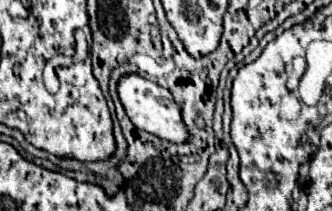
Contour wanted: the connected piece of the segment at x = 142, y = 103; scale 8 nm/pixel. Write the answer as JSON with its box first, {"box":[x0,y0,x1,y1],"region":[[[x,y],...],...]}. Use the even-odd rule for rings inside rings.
{"box":[118,75,192,143],"region":[[[126,75],[126,77],[120,79],[118,95],[120,95],[120,101],[126,109],[126,115],[130,117],[130,121],[138,129],[148,131],[148,133],[156,135],[158,139],[164,139],[164,141],[170,141],[170,143],[186,143],[192,137],[190,131],[186,129],[184,121],[182,121],[180,107],[174,101],[172,93],[168,89],[160,87],[158,83],[142,79],[140,75]]]}

